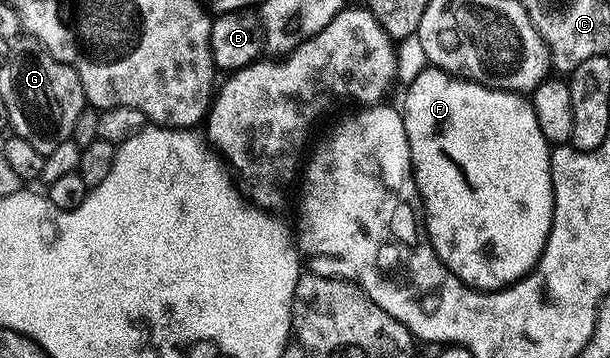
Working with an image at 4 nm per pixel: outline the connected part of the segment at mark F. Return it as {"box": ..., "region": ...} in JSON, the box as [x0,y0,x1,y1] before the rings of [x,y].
{"box":[401,67,555,291],"region":[[[434,67],[423,69],[421,75],[417,75],[417,79],[410,81],[406,89],[407,94],[403,97],[401,112],[405,123],[405,135],[409,139],[411,172],[415,179],[415,185],[419,189],[423,224],[427,226],[427,235],[431,239],[433,251],[437,251],[441,263],[445,267],[449,267],[449,271],[453,271],[453,275],[457,275],[457,279],[461,279],[473,289],[494,291],[505,289],[514,281],[520,281],[539,262],[551,230],[551,220],[555,210],[555,192],[551,182],[552,146],[545,139],[545,135],[541,135],[541,127],[537,127],[537,115],[533,115],[530,100],[522,92],[490,89],[487,85],[479,85],[475,81],[465,81],[461,77],[454,77],[452,73],[446,73],[445,70]]]}

